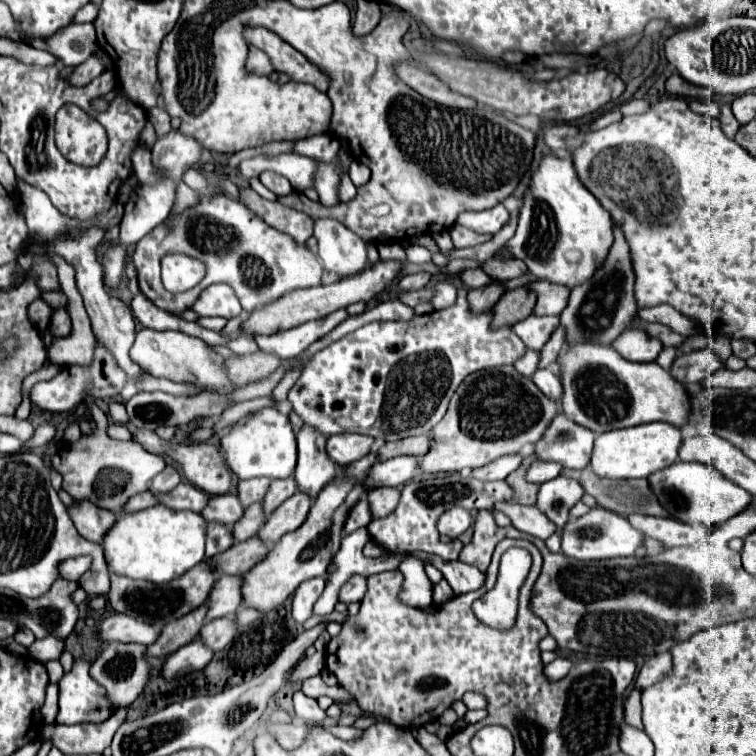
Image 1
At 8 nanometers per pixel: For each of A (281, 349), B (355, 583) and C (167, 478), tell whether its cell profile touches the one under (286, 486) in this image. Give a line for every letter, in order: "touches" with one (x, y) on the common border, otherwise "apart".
A: apart
B: apart
C: apart

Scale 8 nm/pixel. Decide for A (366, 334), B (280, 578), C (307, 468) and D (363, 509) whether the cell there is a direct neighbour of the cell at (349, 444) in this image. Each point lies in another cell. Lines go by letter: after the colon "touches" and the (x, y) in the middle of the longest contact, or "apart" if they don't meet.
A: touches (352, 432)
B: touches (359, 458)
C: touches (329, 454)
D: apart

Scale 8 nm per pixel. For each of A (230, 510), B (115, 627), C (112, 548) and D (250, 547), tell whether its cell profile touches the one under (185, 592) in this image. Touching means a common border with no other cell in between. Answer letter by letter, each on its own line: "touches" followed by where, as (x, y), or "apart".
A: apart
B: touches (138, 620)
C: touches (153, 581)
D: touches (211, 566)

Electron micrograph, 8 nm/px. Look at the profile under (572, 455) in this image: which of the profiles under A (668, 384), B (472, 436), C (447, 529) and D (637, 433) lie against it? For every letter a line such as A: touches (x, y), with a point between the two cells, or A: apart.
A: touches (577, 422)
B: touches (545, 428)
C: apart
D: touches (592, 449)

